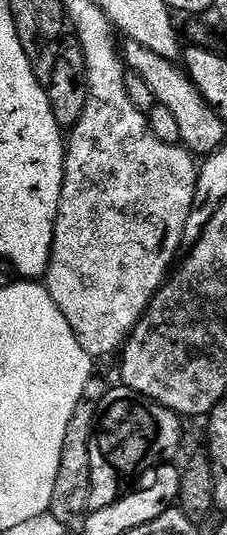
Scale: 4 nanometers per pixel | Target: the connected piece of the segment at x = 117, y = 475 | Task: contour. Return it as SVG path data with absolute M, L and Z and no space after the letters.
M118 387L108 390L95 409L95 429L91 432L89 446L89 470L91 471L89 509L91 512L105 510L105 506L117 502L120 496L136 483L134 480L138 476L146 477L149 470L158 468L160 464L172 463L176 459L174 456L178 454L179 447L183 444L184 421L179 413L153 402L148 396L142 396L132 388Z

